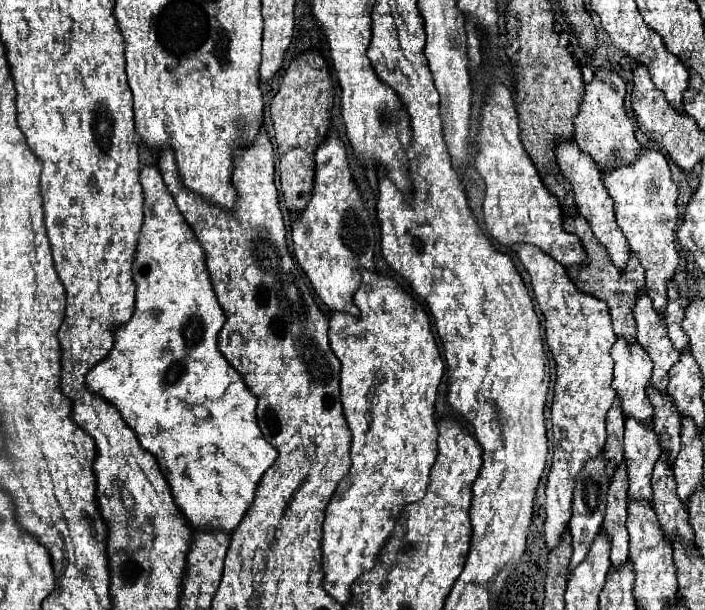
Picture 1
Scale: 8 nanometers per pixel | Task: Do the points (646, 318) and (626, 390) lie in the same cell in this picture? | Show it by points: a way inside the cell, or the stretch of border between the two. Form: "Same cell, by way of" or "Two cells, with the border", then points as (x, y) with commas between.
Two cells, with the border (636, 341), (641, 346), (644, 346), (645, 350), (647, 350), (647, 352), (651, 355), (654, 366), (650, 383)

